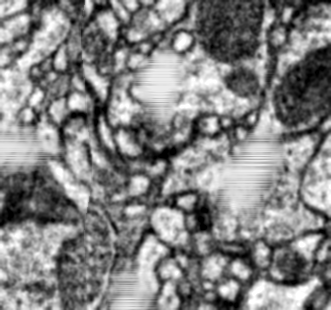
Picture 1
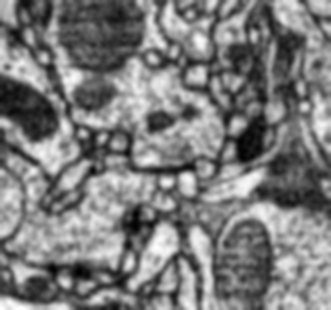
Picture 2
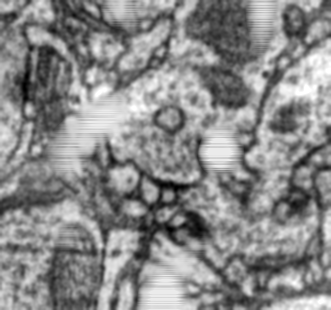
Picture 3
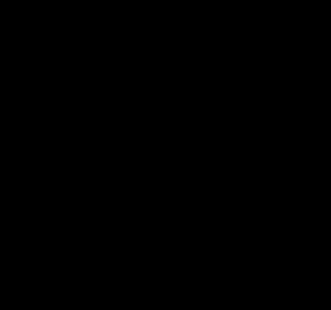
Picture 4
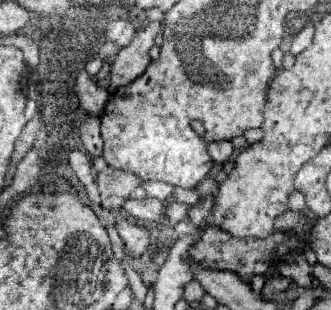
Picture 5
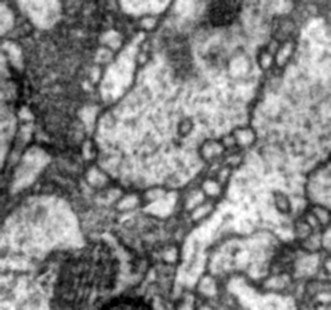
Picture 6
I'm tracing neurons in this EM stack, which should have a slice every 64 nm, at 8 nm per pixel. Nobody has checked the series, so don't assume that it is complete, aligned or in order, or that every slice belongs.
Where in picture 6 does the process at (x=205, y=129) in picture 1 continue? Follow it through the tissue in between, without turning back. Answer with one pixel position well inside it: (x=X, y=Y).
(x=210, y=150)

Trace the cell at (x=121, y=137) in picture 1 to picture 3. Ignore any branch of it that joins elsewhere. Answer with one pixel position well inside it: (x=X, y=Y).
(x=124, y=179)

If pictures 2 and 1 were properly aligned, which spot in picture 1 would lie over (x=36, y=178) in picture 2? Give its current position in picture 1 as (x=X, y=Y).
(x=289, y=158)

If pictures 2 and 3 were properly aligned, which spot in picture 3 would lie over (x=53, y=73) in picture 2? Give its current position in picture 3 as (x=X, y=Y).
(x=275, y=79)

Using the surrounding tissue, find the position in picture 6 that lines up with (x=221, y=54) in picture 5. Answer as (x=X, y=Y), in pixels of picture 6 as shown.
(x=211, y=55)

